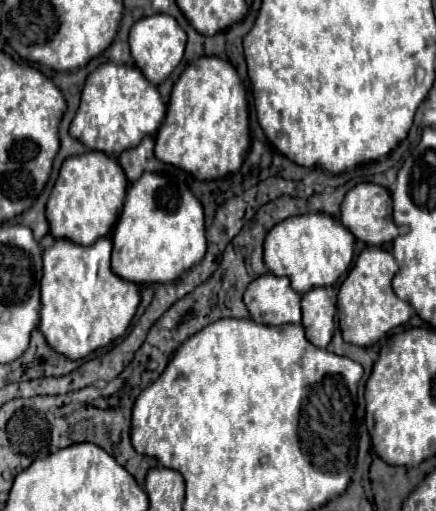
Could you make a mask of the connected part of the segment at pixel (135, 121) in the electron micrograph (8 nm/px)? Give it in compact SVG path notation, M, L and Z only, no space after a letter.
M105 62L87 76L81 92L81 104L69 132L91 150L117 156L121 150L137 146L143 136L155 136L166 110L167 105L157 86L151 84L137 66Z

